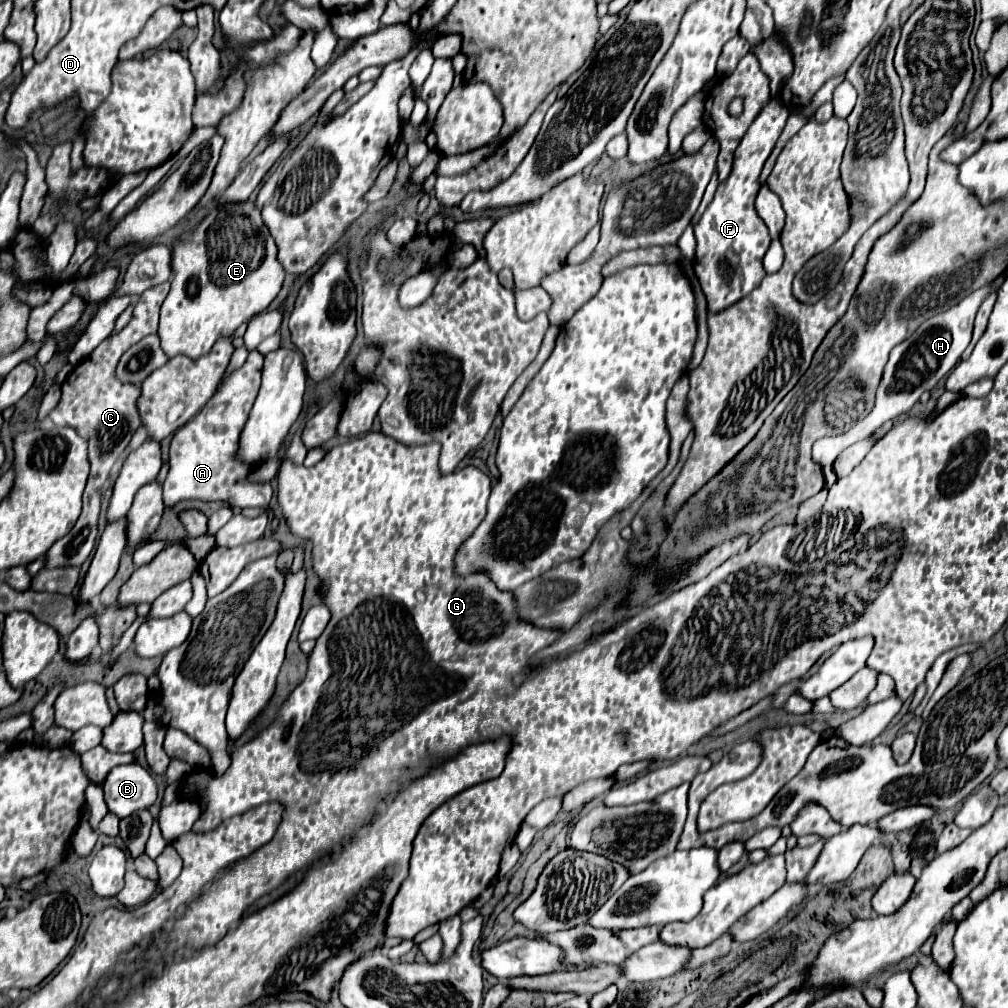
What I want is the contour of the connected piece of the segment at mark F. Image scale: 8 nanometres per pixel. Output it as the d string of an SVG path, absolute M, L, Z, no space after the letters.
M771 96L771 102L755 118L735 150L735 164L725 182L717 186L717 192L703 212L695 228L695 276L707 300L709 312L721 312L731 304L745 298L765 276L763 256L771 244L765 222L755 212L755 198L761 188L759 174L771 154L783 126L787 122L787 108L779 102L779 96Z

